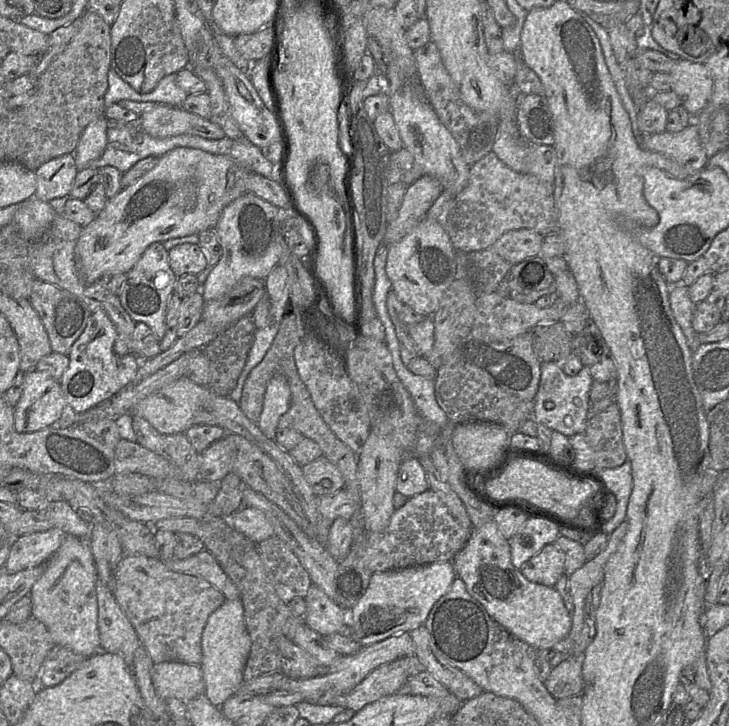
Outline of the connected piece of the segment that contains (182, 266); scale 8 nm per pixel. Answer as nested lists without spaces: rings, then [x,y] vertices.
[[[183,243],[168,251],[169,264],[177,277],[198,275],[207,267],[206,253],[197,244]]]

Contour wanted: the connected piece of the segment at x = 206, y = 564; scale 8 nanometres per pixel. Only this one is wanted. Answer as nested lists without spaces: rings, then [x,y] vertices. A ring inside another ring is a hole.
[[[206,549],[185,560],[171,558],[163,562],[172,571],[196,576],[205,580],[220,591],[226,599],[240,600],[238,588]]]

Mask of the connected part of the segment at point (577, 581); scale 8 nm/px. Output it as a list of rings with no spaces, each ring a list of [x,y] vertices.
[[[624,520],[609,535],[605,548],[568,576],[569,590],[573,601],[573,611],[571,612],[572,626],[570,632],[562,642],[562,650],[567,653],[567,657],[580,657],[572,655],[572,652],[573,643],[577,641],[582,629],[586,597],[593,587],[602,583],[605,565],[611,555],[617,550],[627,529],[628,522]]]

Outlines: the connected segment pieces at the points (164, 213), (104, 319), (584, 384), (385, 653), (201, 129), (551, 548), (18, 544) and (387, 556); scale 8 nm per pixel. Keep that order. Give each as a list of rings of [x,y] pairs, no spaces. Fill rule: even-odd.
[[[178,147],[162,155],[150,171],[109,198],[105,207],[96,213],[94,220],[86,227],[82,227],[75,248],[81,277],[86,282],[93,283],[105,275],[127,273],[152,243],[163,243],[172,238],[214,229],[223,209],[247,193],[246,171],[248,170],[227,156],[211,154],[200,149]]]
[[[100,310],[91,315],[85,330],[71,347],[70,364],[60,381],[68,409],[84,413],[133,383],[145,359],[133,354],[117,354],[114,348],[117,338],[116,327],[106,312]]]
[[[555,361],[542,362],[540,382],[534,397],[533,419],[567,437],[583,434],[590,418],[590,390],[593,381],[587,366],[584,366],[575,376],[569,376]],[[546,401],[552,401],[554,408],[546,409],[544,405]]]
[[[405,632],[362,647],[355,654],[339,656],[330,665],[325,666],[323,672],[317,676],[305,679],[285,676],[282,689],[279,690],[298,692],[304,696],[305,701],[312,704],[332,705],[334,697],[351,691],[376,668],[409,655],[414,655],[414,644],[410,633]]]
[[[161,103],[139,115],[138,122],[146,133],[156,138],[182,134],[214,140],[226,137],[221,127],[209,119],[189,113],[181,107]]]
[[[548,544],[526,561],[520,572],[531,582],[554,587],[565,574],[564,563],[564,552],[556,545]]]
[[[52,528],[14,538],[1,570],[15,573],[45,563],[58,550],[66,537],[62,530]]]
[[[427,489],[425,492],[413,496],[408,499],[408,501],[399,509],[396,509],[390,519],[390,522],[387,528],[379,533],[366,533],[365,526],[364,526],[364,539],[361,545],[361,560],[362,564],[371,571],[371,573],[379,572],[379,571],[386,571],[392,569],[402,569],[411,566],[418,566],[418,565],[425,565],[434,562],[441,562],[441,561],[452,561],[453,557],[466,545],[472,530],[472,523],[471,527],[464,528],[462,525],[458,523],[458,521],[451,515],[447,507],[444,503],[440,500],[438,495],[432,491],[431,489]]]

